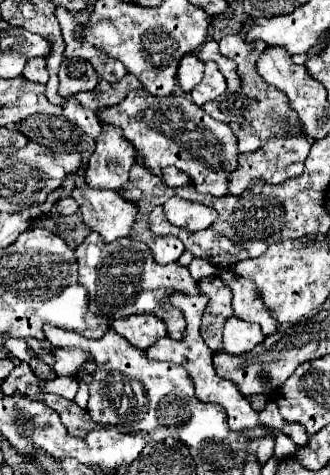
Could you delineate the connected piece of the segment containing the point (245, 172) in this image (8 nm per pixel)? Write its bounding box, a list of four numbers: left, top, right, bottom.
[228,120,311,196]

